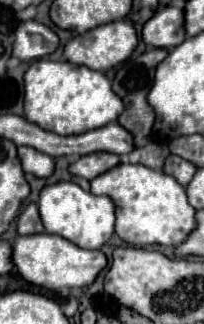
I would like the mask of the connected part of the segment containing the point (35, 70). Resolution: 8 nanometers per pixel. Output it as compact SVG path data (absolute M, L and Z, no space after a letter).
M38 59L24 73L24 114L46 131L58 135L78 135L116 121L124 109L122 99L112 91L108 77L88 67L72 67L70 63Z

